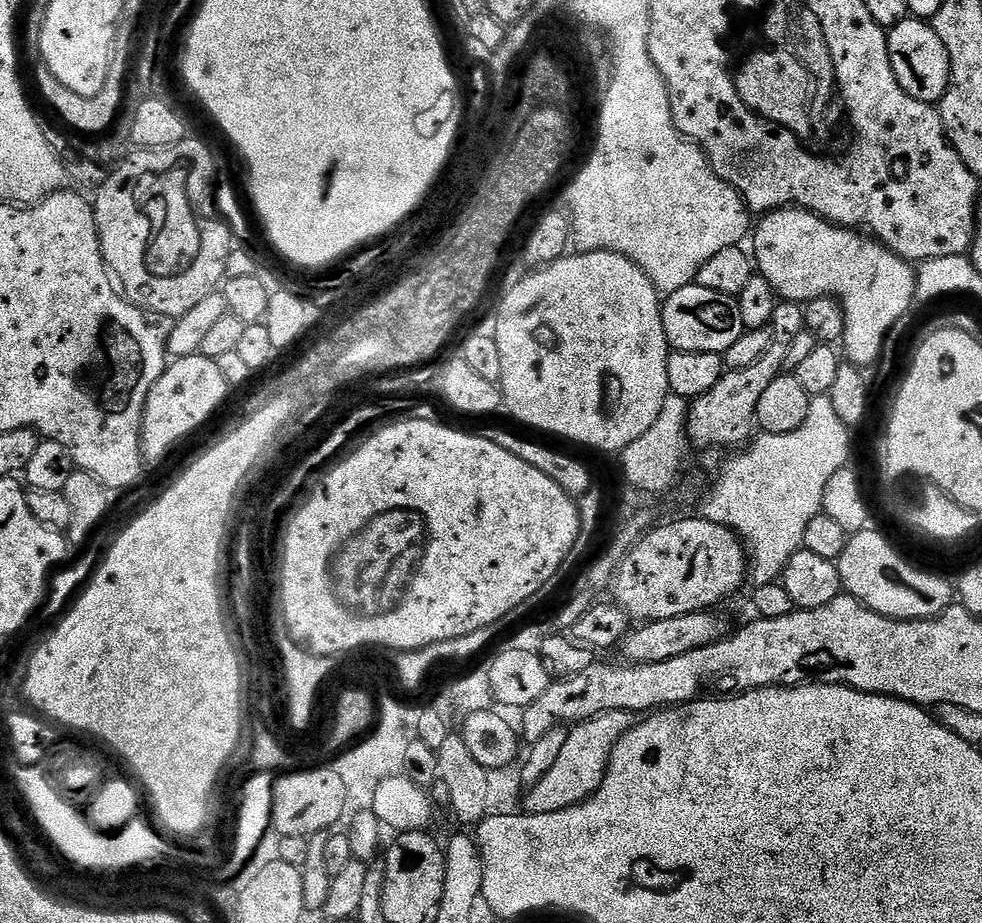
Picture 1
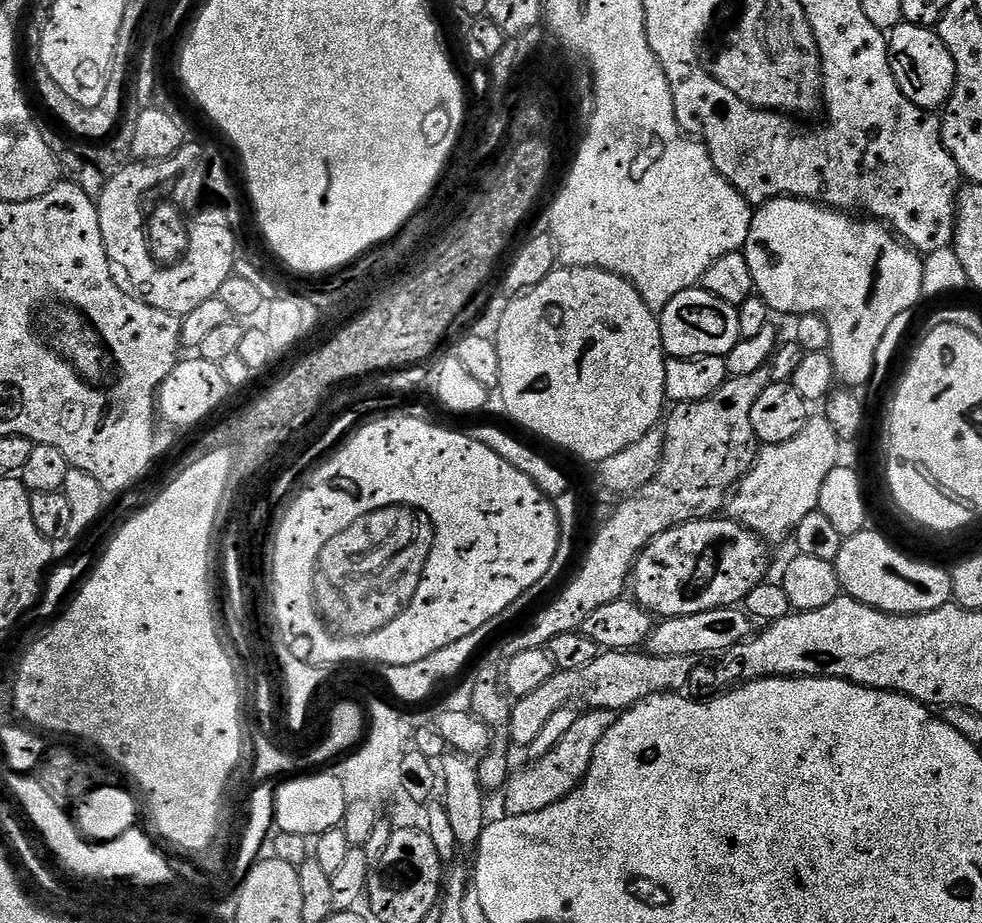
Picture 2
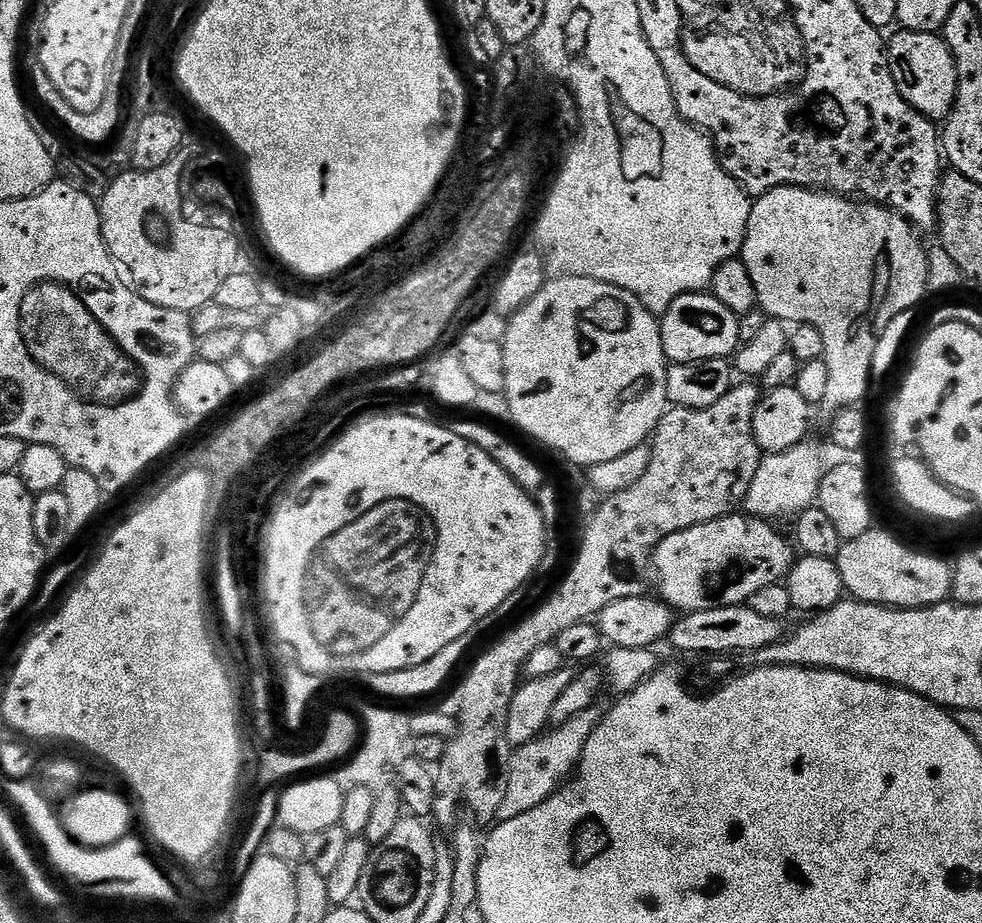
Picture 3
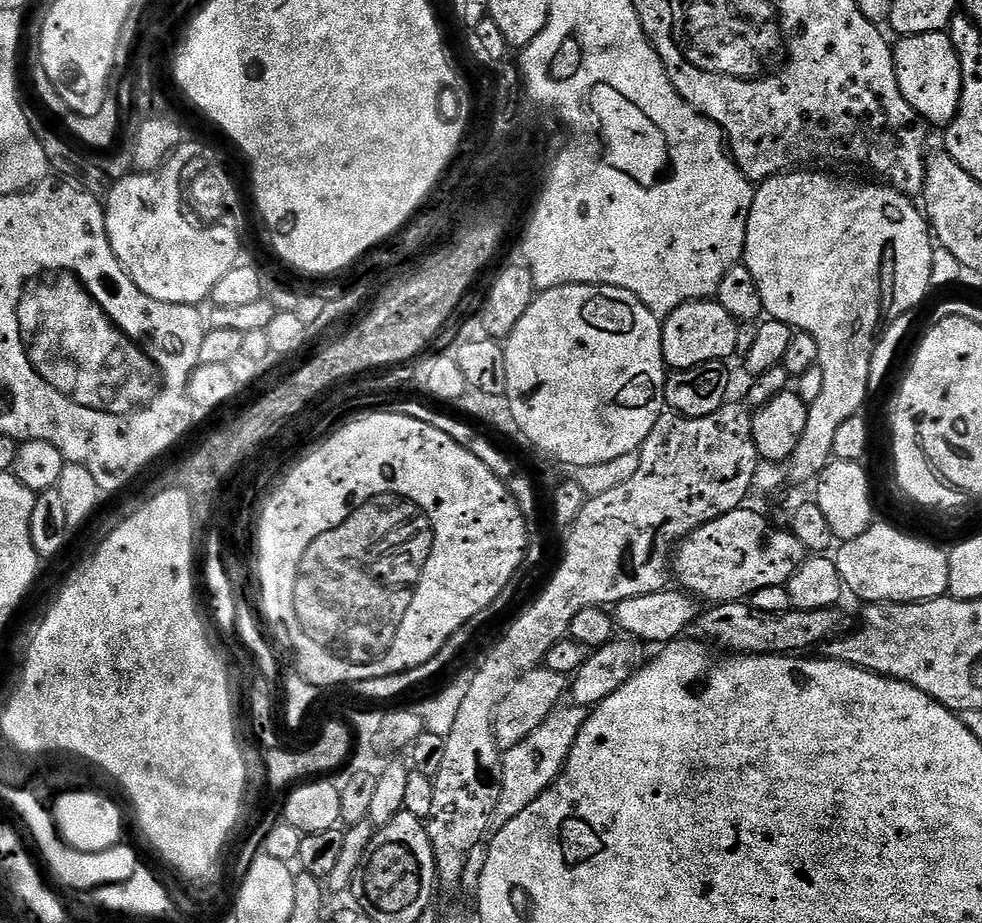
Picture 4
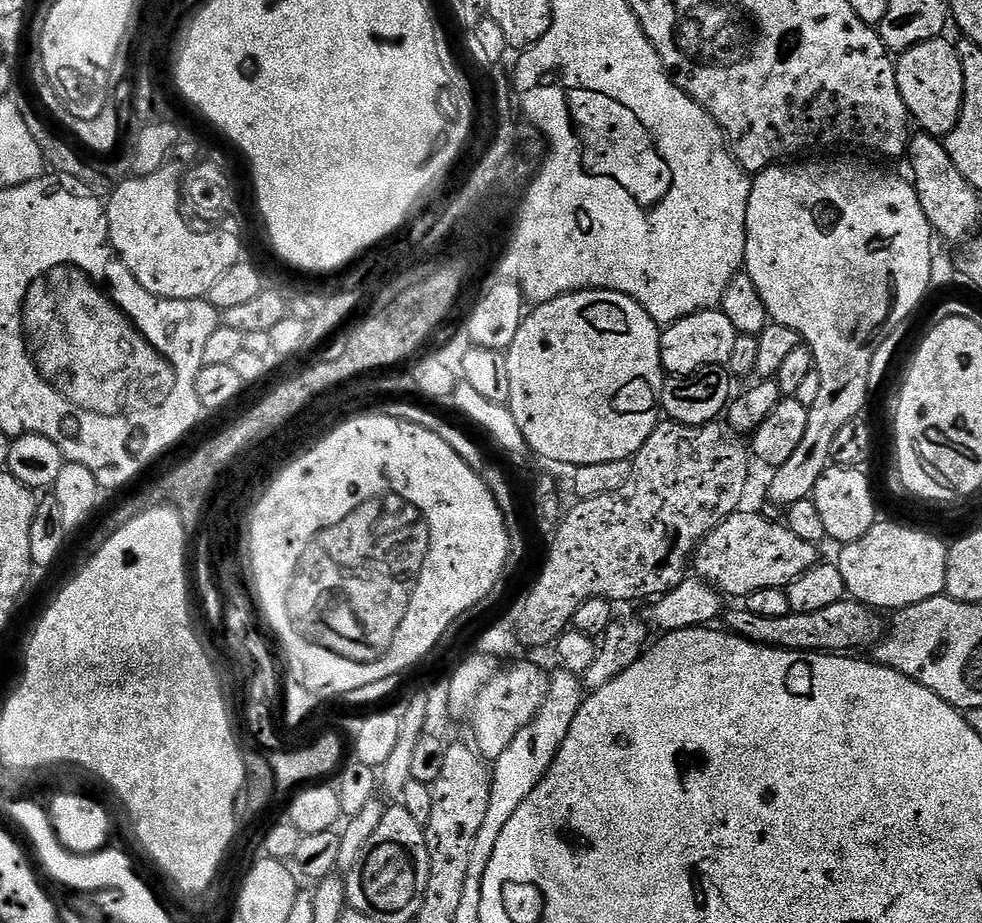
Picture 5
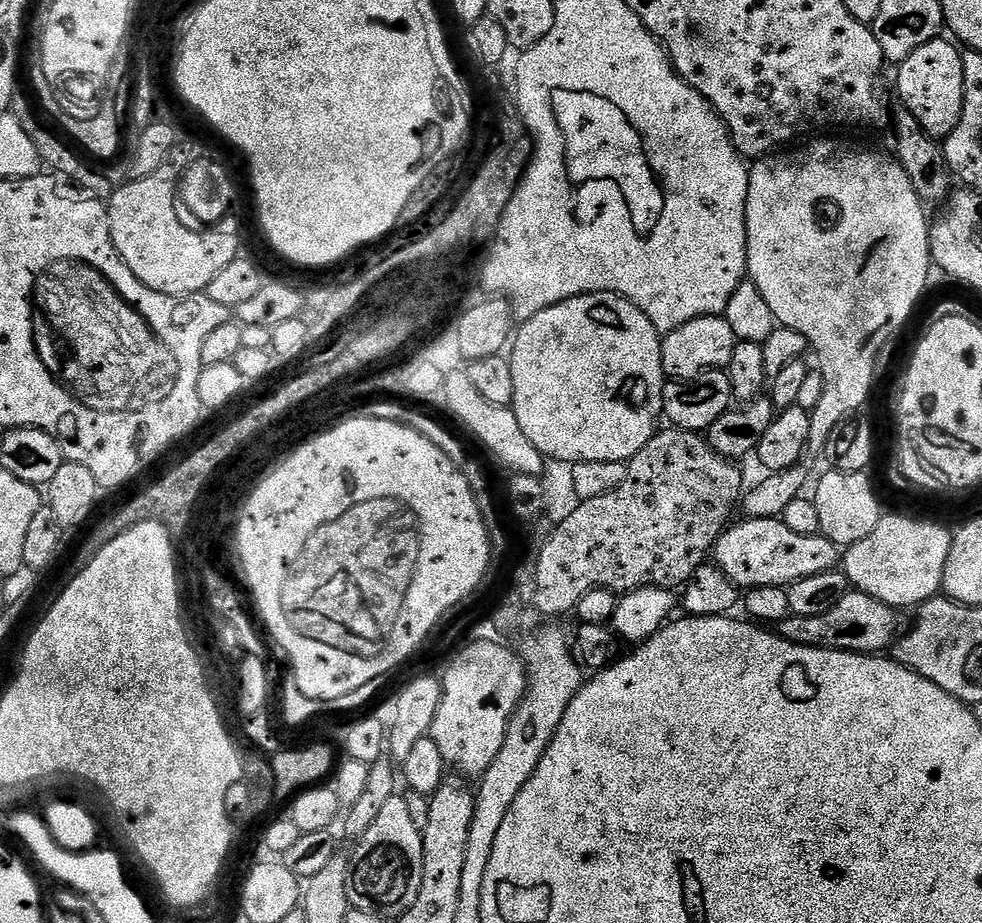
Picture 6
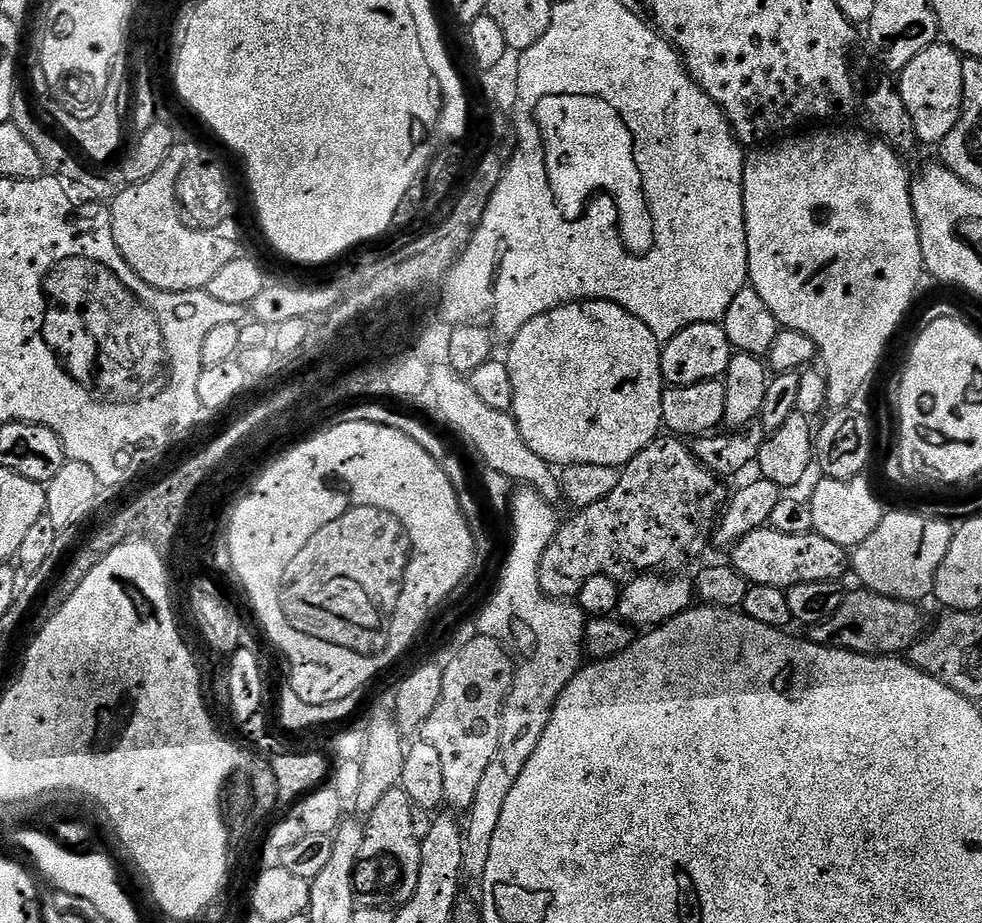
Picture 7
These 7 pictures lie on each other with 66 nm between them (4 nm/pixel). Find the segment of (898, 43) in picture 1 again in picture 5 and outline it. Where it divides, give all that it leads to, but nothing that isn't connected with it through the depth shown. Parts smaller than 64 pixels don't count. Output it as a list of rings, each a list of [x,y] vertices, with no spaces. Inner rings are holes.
[[[948,38],[927,40],[899,53],[895,65],[902,102],[906,102],[908,115],[918,125],[919,131],[937,138],[948,137],[964,105],[964,75],[956,44]]]

